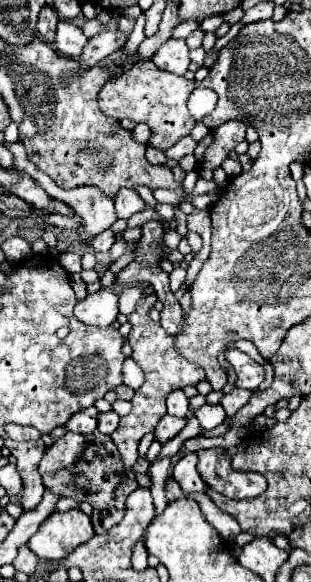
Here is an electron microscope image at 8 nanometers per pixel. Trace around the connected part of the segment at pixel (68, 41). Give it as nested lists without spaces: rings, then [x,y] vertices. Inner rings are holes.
[[[67,19],[59,21],[59,25],[57,25],[57,37],[53,41],[53,47],[61,55],[65,55],[65,57],[79,57],[79,53],[85,47],[85,43],[87,43],[87,39],[85,39],[83,31],[75,23],[71,23]]]

